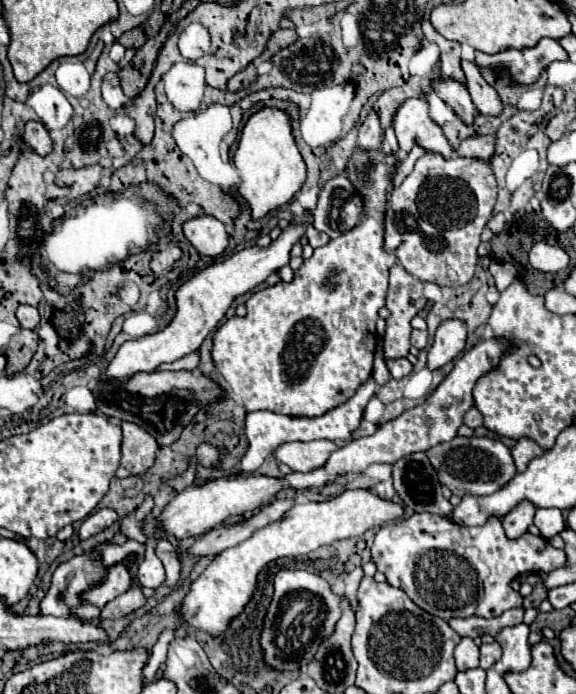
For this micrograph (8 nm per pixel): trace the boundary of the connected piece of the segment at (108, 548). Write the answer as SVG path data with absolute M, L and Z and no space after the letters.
M127 542L127 544L123 544L123 546L115 546L115 544L99 544L101 548L103 548L103 556L105 556L105 560L107 560L107 566L111 566L111 564L115 564L115 562L119 562L125 554L129 554L129 552L139 552L139 554L143 554L143 550L145 550L145 546L143 544L139 544L139 542Z

